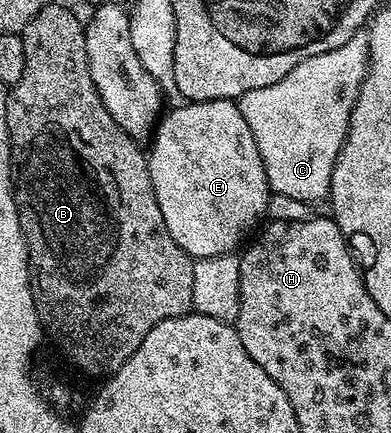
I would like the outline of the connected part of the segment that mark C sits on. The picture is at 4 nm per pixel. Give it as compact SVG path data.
M358 33L330 53L306 57L306 61L294 65L274 85L250 89L240 96L240 111L253 131L258 153L264 151L262 155L268 155L265 173L266 177L272 175L268 184L273 192L309 205L329 198L332 170L348 135L348 122L367 75L368 36Z

